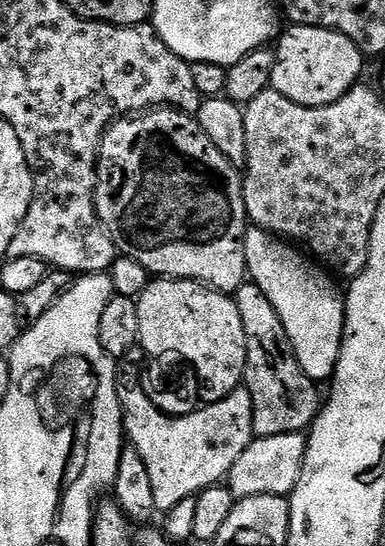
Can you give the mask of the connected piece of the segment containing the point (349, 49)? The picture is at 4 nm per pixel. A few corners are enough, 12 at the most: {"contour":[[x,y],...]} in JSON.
{"contour":[[292,25],[271,90],[325,107],[361,82],[366,56],[331,27]]}

